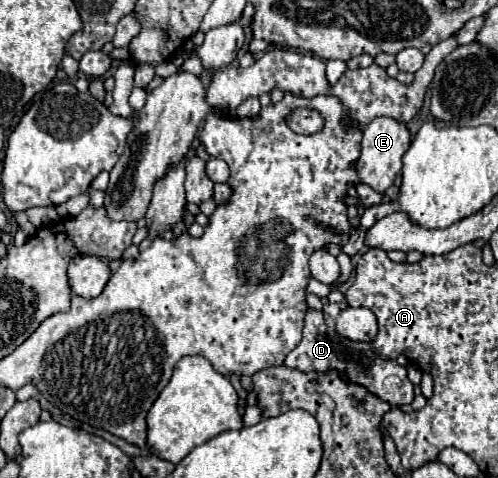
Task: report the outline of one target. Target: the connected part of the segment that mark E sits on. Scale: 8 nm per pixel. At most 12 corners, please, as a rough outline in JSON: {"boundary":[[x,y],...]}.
{"boundary":[[391,117],[363,131],[355,163],[361,183],[393,185],[411,133]]}

